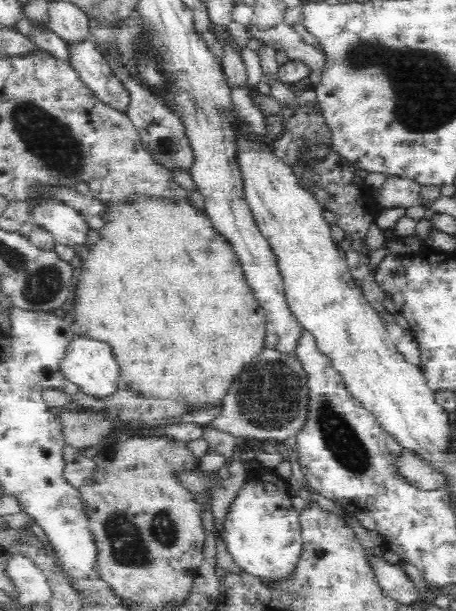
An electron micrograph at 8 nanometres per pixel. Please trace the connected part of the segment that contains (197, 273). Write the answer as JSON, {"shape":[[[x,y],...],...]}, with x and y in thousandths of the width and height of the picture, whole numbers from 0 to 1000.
{"shape":[[[283,316],[283,319],[261,322],[261,326],[248,326],[248,329],[235,326],[235,329],[226,329],[221,334],[226,334],[226,352],[221,352],[221,357],[226,357],[226,365],[221,365],[219,372],[213,372],[217,391],[208,399],[197,403],[182,417],[182,434],[178,437],[178,440],[182,440],[182,447],[171,452],[173,458],[169,460],[169,473],[162,478],[164,496],[154,514],[154,522],[175,532],[178,545],[182,548],[195,550],[200,555],[211,555],[213,558],[235,560],[243,566],[243,573],[248,573],[248,579],[252,581],[252,589],[257,591],[257,596],[261,596],[263,602],[261,635],[265,633],[265,628],[270,628],[270,632],[279,632],[279,635],[292,638],[296,643],[314,645],[318,653],[368,651],[384,655],[419,655],[419,658],[428,658],[428,666],[423,666],[423,669],[436,668],[443,663],[467,663],[469,660],[480,658],[485,660],[485,650],[491,650],[500,643],[513,619],[533,606],[533,597],[537,597],[537,594],[548,594],[564,581],[568,581],[568,578],[572,578],[579,570],[579,555],[583,548],[581,511],[577,509],[577,504],[572,504],[572,501],[568,501],[568,498],[559,493],[555,478],[550,478],[550,471],[539,462],[539,453],[535,452],[535,444],[531,442],[529,426],[520,421],[520,416],[513,412],[507,399],[496,393],[496,388],[487,381],[474,378],[467,372],[467,363],[452,347],[445,347],[423,337],[410,324],[353,322],[351,319],[322,319],[320,316]]]}

